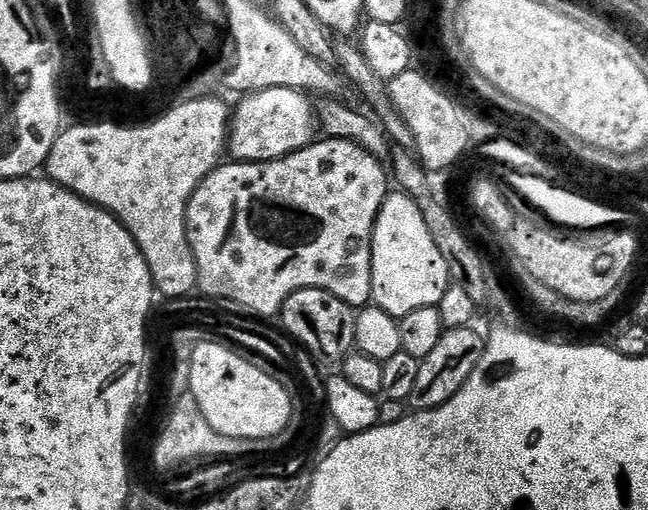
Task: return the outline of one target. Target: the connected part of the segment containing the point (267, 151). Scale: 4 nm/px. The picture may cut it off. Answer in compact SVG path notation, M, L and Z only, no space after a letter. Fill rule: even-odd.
M274 86L261 92L249 92L230 116L226 152L233 161L261 164L281 160L291 152L308 147L318 136L318 116L309 93Z

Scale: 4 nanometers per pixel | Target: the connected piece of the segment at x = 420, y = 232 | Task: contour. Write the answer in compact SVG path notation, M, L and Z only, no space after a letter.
M393 191L384 199L372 231L371 303L399 318L413 310L422 310L422 306L438 306L449 283L446 261L434 244L418 206L407 193Z

